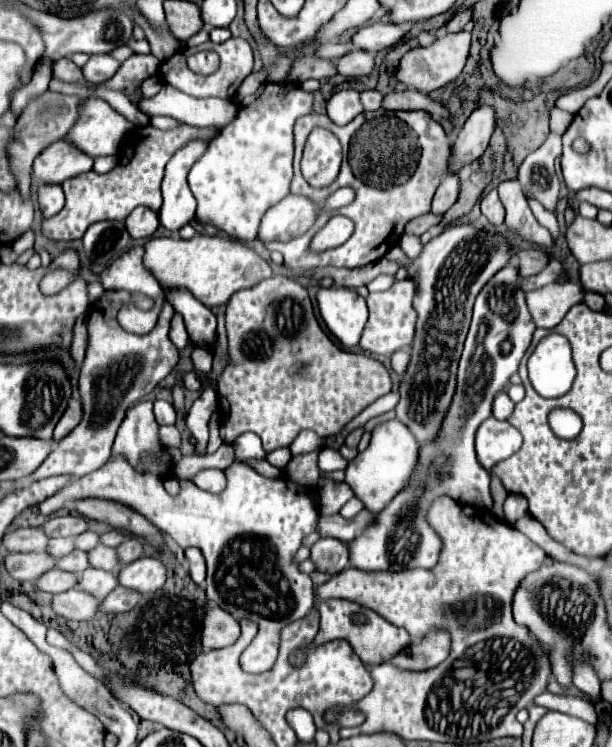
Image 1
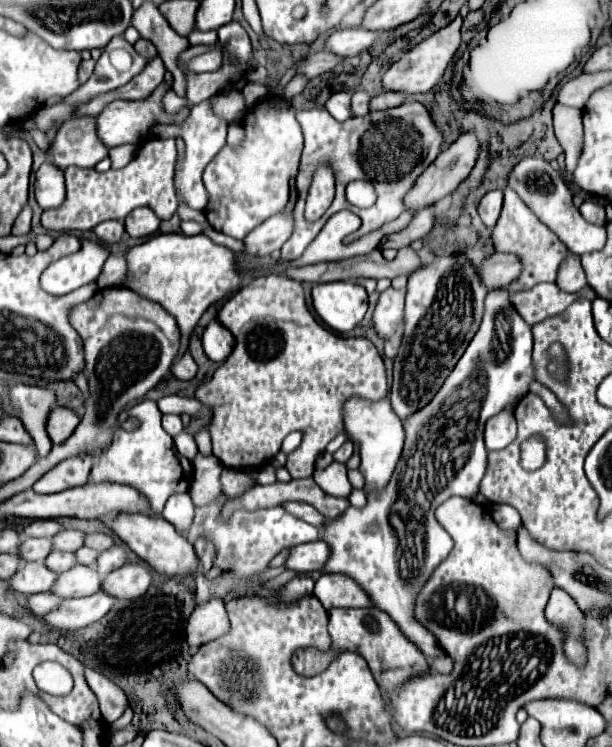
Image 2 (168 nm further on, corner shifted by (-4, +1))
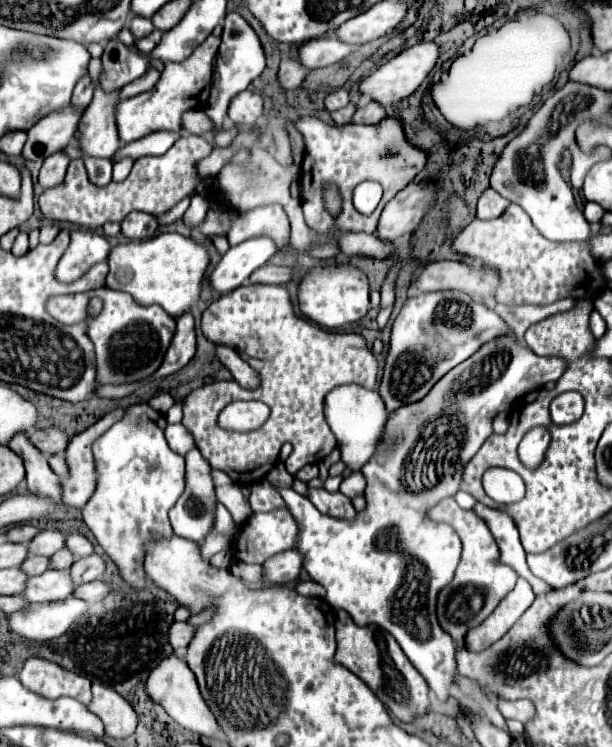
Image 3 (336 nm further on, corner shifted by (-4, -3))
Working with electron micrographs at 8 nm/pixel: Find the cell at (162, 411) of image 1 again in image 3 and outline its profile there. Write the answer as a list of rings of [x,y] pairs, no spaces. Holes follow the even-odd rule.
[[[168,424],[166,430],[166,440],[168,440],[168,446],[178,452],[178,454],[186,454],[190,448],[194,448],[194,438],[190,436],[190,432],[182,426],[182,424]]]

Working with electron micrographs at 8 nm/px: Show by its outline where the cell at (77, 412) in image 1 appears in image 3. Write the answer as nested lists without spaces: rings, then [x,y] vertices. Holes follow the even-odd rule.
[[[58,428],[34,430],[30,432],[30,440],[40,448],[42,454],[62,454],[68,446],[68,436],[58,432]]]

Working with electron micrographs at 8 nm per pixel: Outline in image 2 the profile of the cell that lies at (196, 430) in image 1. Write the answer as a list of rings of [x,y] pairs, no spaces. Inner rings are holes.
[[[202,454],[196,456],[194,464],[194,480],[190,486],[190,496],[196,506],[210,506],[218,496],[222,494],[220,486],[220,474],[222,474],[222,464],[216,456],[204,458]]]

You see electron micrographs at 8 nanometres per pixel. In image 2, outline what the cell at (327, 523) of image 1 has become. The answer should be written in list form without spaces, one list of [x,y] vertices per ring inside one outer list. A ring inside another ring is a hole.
[[[282,502],[282,506],[284,506],[290,514],[298,516],[300,520],[304,520],[304,522],[308,522],[308,524],[316,526],[318,530],[322,530],[322,528],[324,528],[326,518],[324,518],[320,512],[316,512],[316,508],[314,508],[314,506],[304,504],[304,502]]]

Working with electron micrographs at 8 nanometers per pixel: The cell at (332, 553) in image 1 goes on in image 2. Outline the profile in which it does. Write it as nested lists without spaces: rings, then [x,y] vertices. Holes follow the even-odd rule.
[[[322,540],[306,542],[306,544],[290,548],[290,554],[288,554],[286,562],[284,562],[284,568],[294,570],[294,572],[322,570],[328,556],[330,556],[330,548]]]

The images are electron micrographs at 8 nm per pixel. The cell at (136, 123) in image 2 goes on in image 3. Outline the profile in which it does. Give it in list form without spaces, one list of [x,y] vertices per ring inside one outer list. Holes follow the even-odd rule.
[[[208,36],[184,62],[166,64],[158,84],[150,92],[144,92],[142,96],[134,96],[128,100],[120,100],[116,106],[116,128],[120,142],[130,144],[154,130],[180,130],[182,112],[190,108],[196,110],[206,108],[218,46],[220,46],[220,38]]]

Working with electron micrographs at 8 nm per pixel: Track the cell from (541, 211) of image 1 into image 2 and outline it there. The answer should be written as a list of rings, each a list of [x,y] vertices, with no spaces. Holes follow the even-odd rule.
[[[572,252],[568,254],[566,262],[560,266],[556,284],[564,292],[580,292],[586,286],[586,276],[580,266],[580,258],[576,254],[572,254]]]

